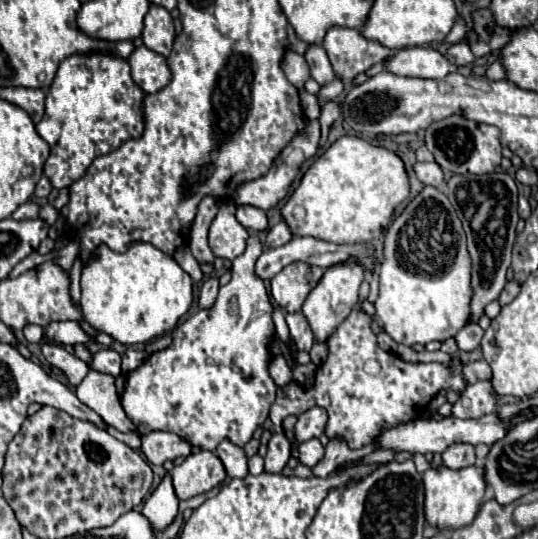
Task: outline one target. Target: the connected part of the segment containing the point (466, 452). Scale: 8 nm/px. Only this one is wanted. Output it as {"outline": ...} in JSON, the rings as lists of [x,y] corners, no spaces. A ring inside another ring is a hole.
{"outline":[[[462,443],[462,445],[452,445],[450,449],[446,449],[446,451],[442,453],[442,461],[444,461],[444,465],[446,465],[448,469],[454,469],[454,471],[464,469],[464,467],[472,467],[474,461],[476,461],[476,457],[474,457],[474,447],[472,447],[472,445],[466,445],[466,443]]]}

